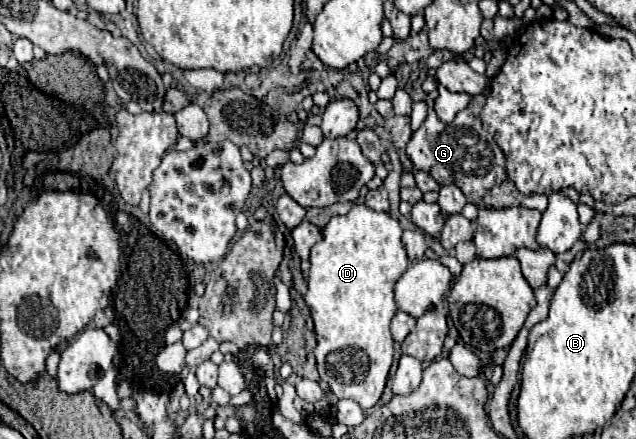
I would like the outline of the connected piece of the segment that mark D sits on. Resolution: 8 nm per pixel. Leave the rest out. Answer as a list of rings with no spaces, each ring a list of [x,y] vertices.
[[[354,205],[348,215],[332,217],[322,231],[322,241],[312,247],[308,290],[304,301],[314,319],[316,331],[316,361],[320,381],[326,381],[338,399],[352,399],[362,409],[370,409],[382,397],[388,371],[393,362],[394,340],[390,335],[390,321],[396,313],[394,283],[408,267],[408,257],[402,247],[402,227],[388,213],[372,211],[366,205]]]

